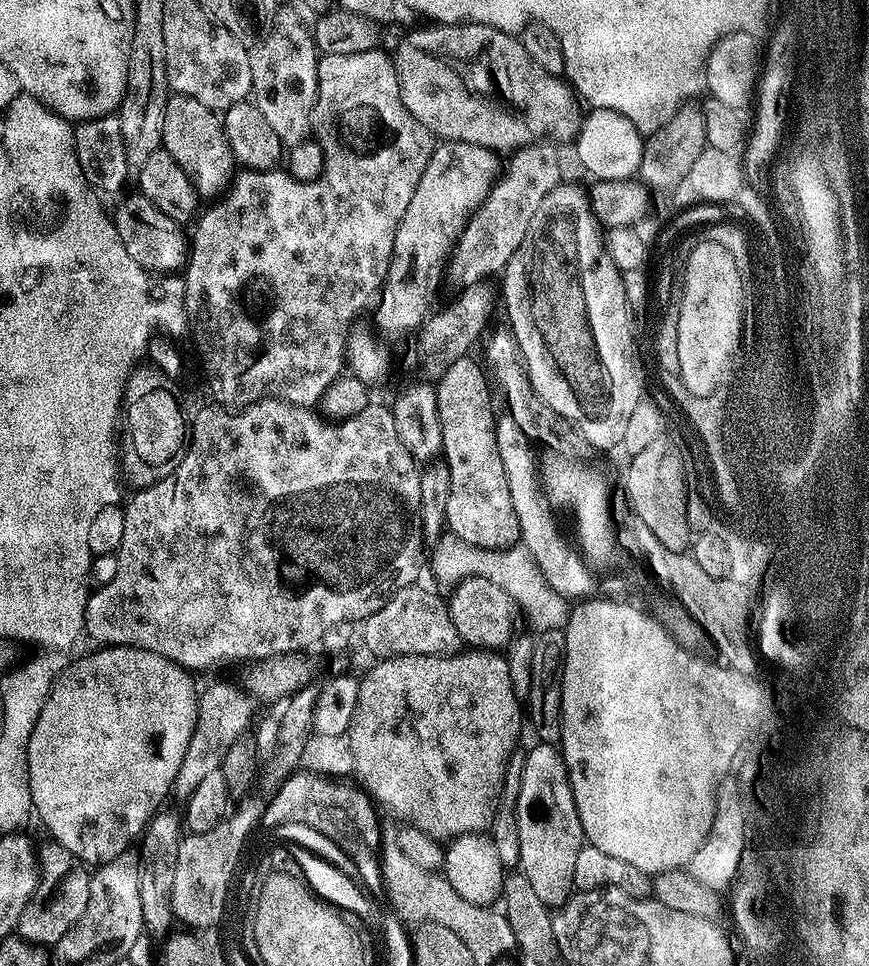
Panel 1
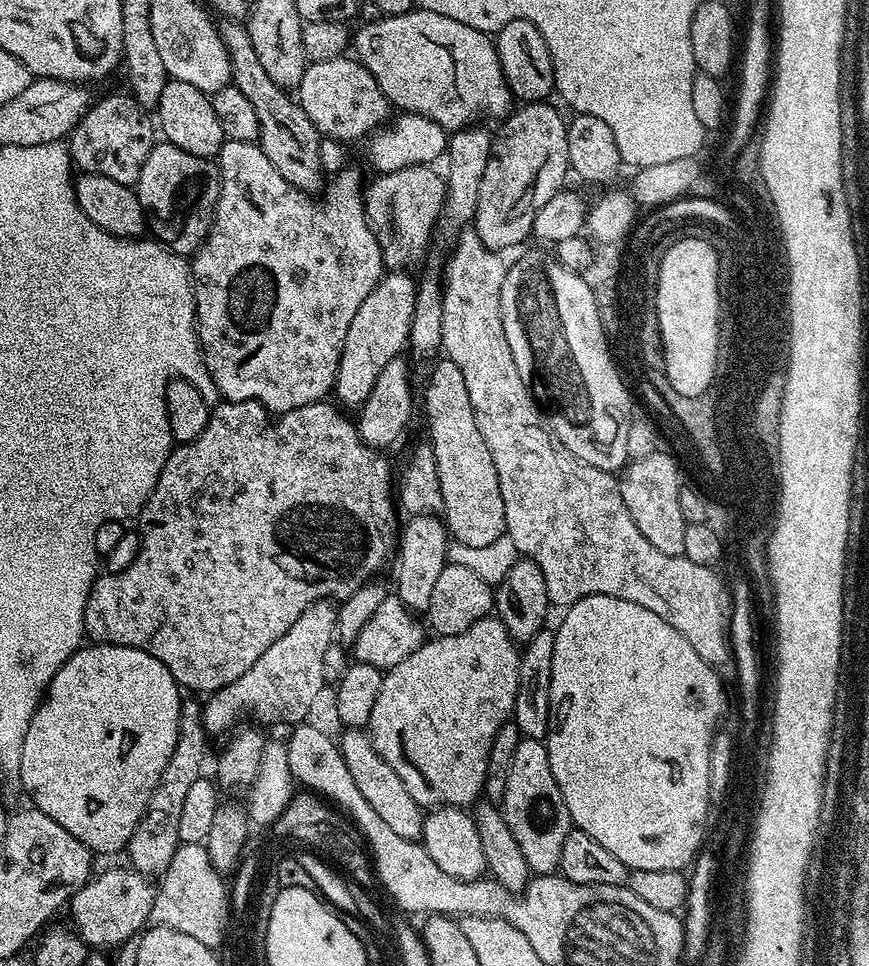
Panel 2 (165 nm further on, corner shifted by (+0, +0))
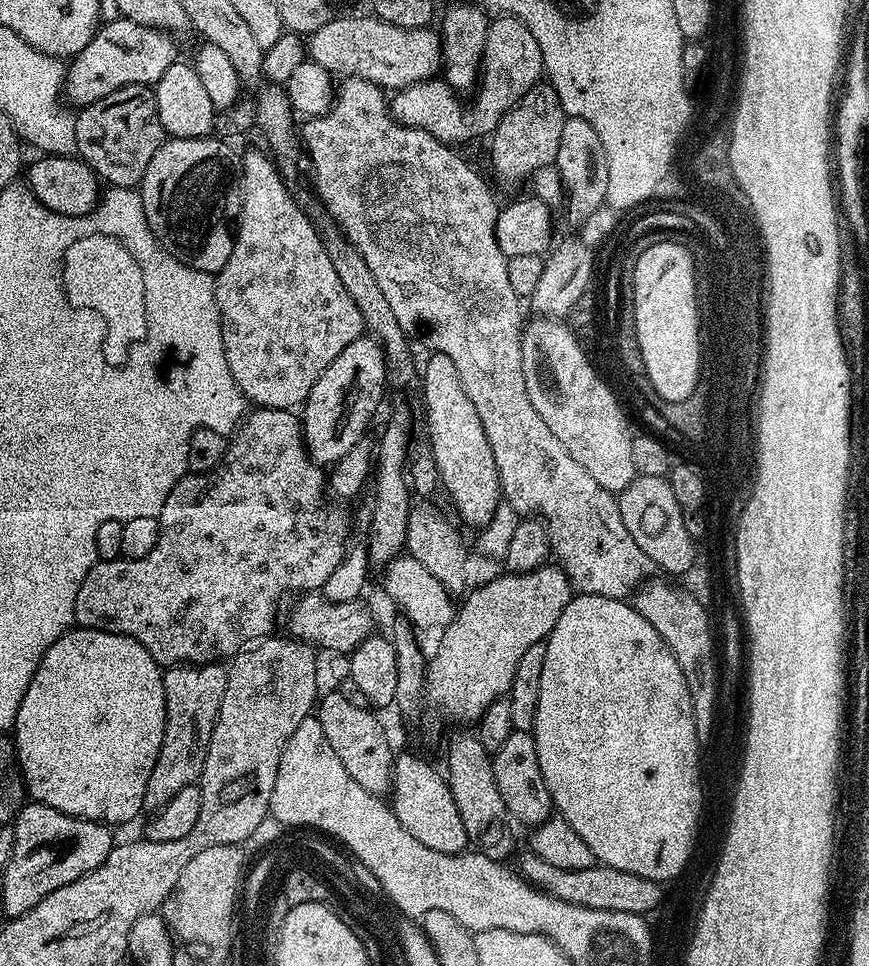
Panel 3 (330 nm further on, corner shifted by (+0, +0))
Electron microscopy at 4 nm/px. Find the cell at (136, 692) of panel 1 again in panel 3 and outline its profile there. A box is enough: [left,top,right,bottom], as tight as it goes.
[14,626,166,826]

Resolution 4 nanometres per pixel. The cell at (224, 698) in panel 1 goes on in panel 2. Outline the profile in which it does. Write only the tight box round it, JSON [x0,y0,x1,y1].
[203,600,336,736]

